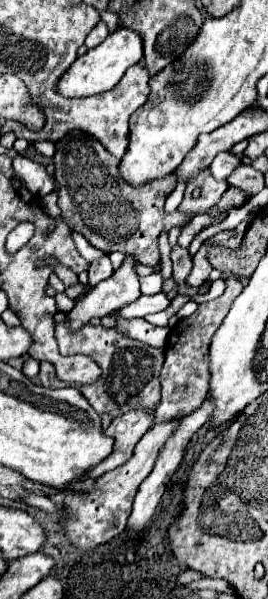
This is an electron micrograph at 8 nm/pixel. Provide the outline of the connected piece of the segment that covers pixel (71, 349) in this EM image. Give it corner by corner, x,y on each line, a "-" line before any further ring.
66,320
56,324
56,340
62,356
86,354
102,368
102,376
96,384
78,386
78,390
86,396
86,400
98,414
108,412
112,418
116,418
128,410
154,408
158,404
164,348
152,348
142,342
124,338
112,328
104,328
102,324
86,324
82,326
82,330
70,330
70,322

